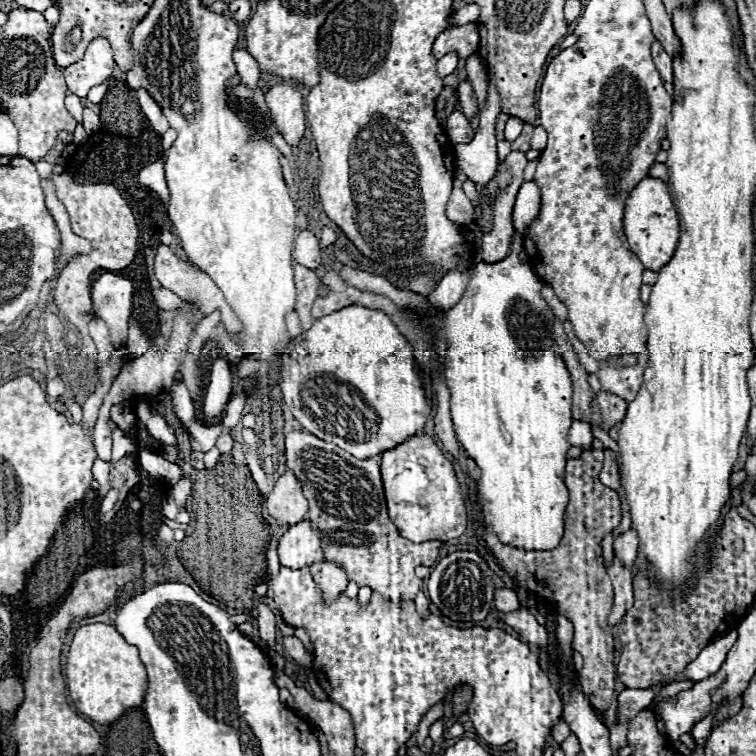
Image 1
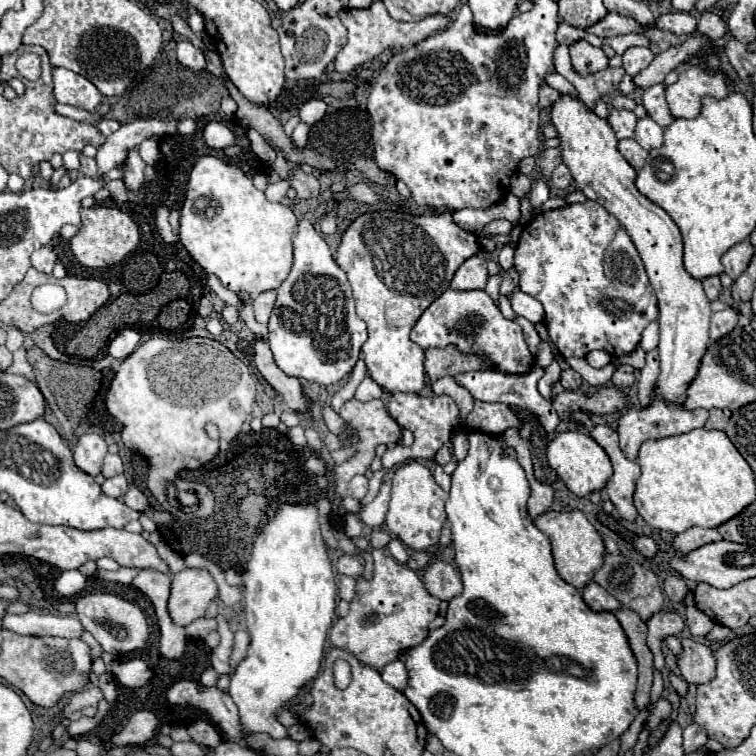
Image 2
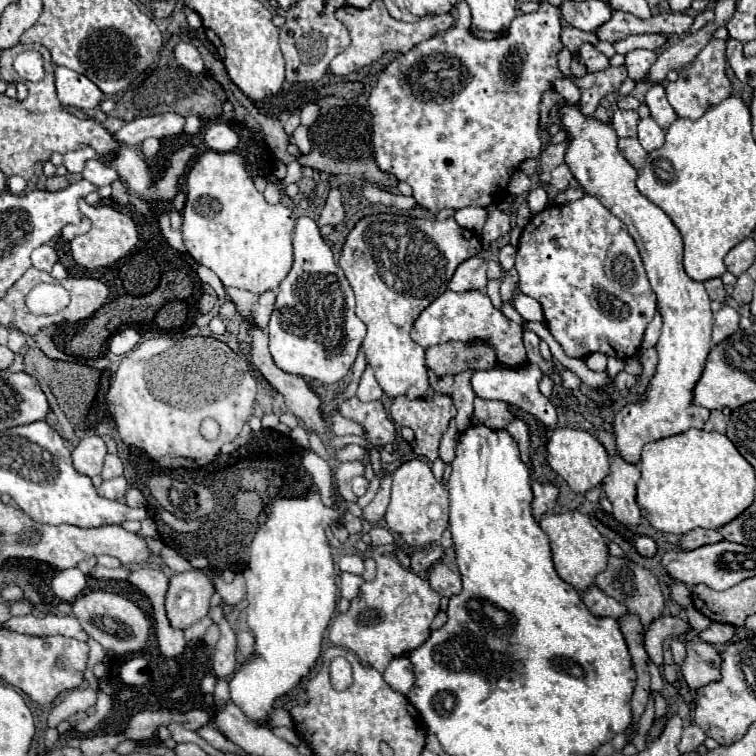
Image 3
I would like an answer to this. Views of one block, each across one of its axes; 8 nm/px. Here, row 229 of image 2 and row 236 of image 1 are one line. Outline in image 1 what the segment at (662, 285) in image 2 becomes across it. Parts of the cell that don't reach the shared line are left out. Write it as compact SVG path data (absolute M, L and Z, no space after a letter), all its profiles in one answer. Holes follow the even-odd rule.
M644 178L630 192L630 198L626 200L626 206L624 206L624 234L630 244L630 250L638 256L638 260L646 270L658 272L672 258L674 248L678 244L680 228L678 228L678 216L664 180Z

